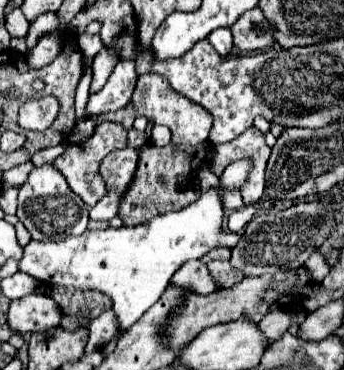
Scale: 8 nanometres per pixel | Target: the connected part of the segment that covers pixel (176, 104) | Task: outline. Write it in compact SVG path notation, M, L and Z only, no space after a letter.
M157 73L139 76L133 94L131 103L127 103L127 107L113 111L113 113L97 115L97 123L117 121L125 129L131 129L133 121L137 119L137 111L139 111L139 115L145 115L149 121L159 123L159 125L167 125L173 133L173 137L171 137L173 145L203 145L203 143L207 143L209 131L213 125L213 117L199 103L191 103L191 99L175 93L165 77L161 77Z

